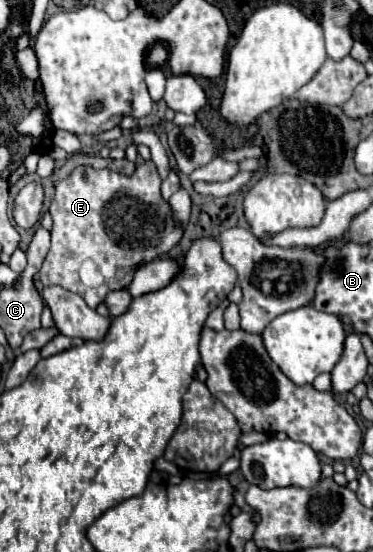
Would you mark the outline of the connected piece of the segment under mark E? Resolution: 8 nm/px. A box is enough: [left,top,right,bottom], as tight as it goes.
[40,160,184,308]

